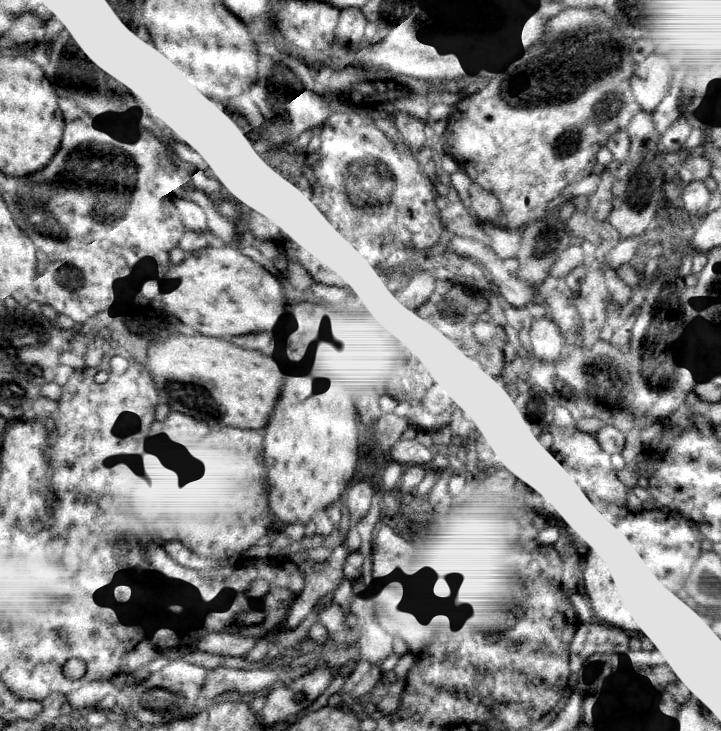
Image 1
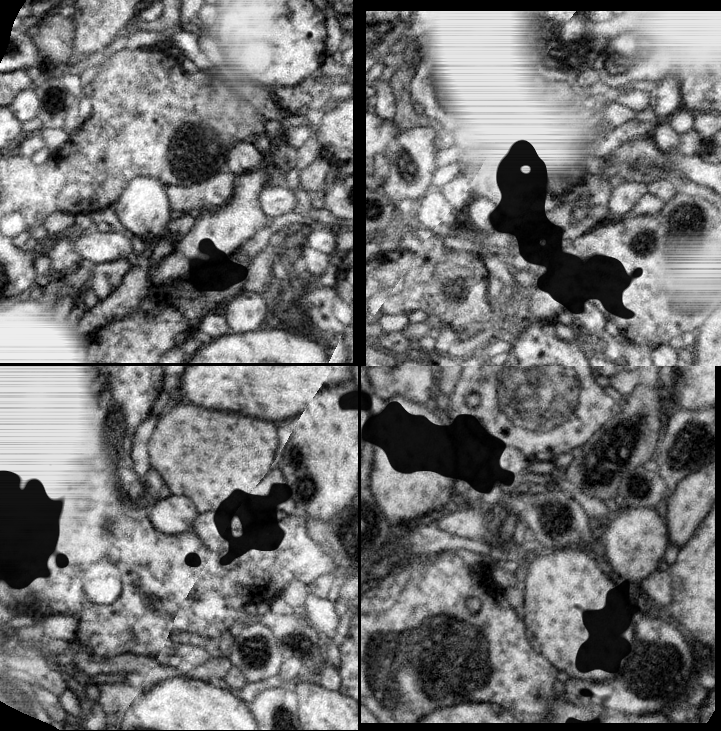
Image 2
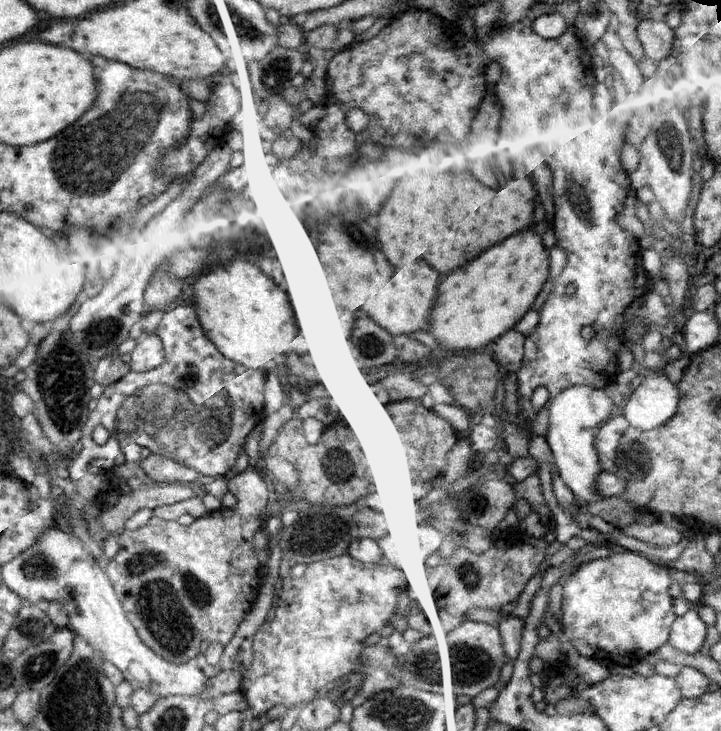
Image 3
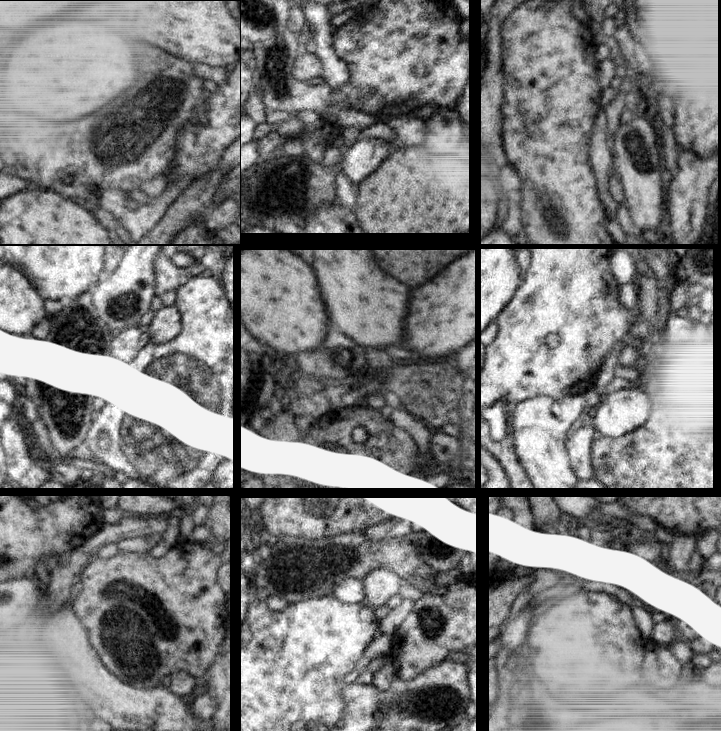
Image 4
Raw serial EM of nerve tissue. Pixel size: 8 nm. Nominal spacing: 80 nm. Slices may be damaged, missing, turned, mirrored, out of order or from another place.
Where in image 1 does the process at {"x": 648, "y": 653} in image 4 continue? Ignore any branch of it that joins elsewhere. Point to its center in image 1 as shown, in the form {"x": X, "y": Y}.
{"x": 713, "y": 586}

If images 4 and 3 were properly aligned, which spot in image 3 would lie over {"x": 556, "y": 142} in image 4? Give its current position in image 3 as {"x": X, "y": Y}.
{"x": 590, "y": 137}

